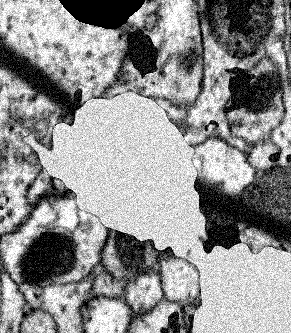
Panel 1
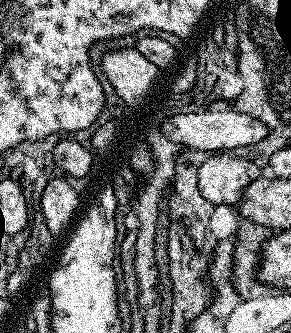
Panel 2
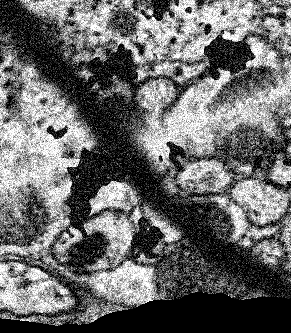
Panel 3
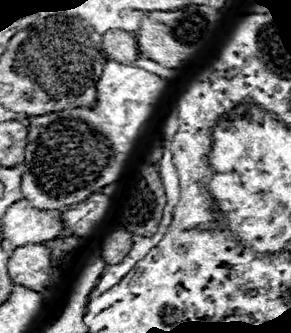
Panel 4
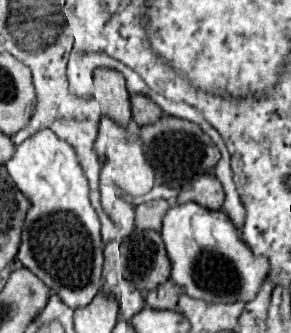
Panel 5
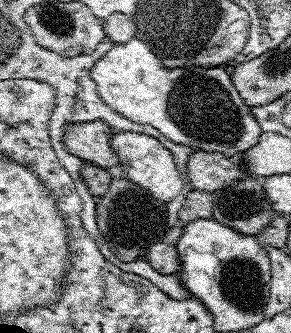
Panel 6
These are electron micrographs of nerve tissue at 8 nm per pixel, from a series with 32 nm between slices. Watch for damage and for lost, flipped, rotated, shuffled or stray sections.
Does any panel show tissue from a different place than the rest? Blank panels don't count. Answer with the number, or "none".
2

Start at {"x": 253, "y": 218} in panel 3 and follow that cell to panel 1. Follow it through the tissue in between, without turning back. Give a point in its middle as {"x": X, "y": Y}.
{"x": 181, "y": 281}

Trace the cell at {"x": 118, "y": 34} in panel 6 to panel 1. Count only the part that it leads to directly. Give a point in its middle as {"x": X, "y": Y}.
{"x": 262, "y": 157}

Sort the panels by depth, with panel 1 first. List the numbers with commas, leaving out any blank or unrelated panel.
1, 6, 5, 4, 3

